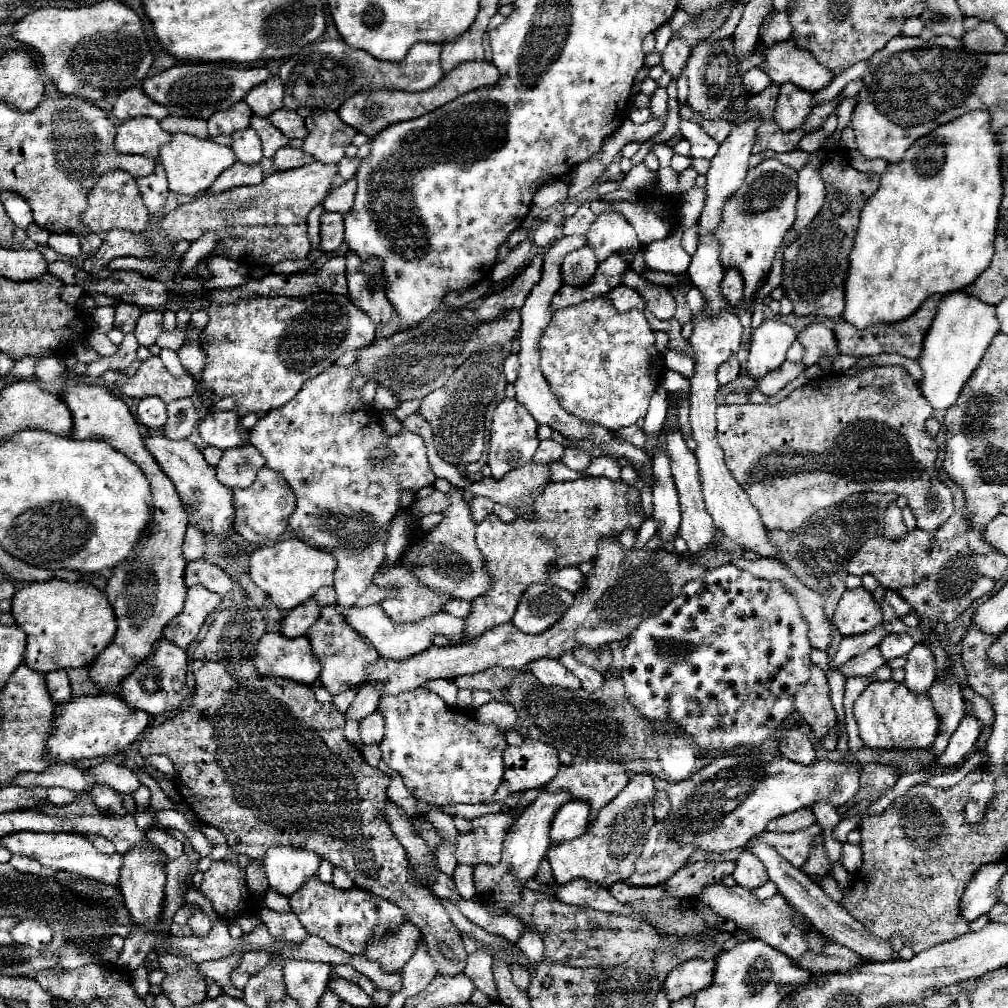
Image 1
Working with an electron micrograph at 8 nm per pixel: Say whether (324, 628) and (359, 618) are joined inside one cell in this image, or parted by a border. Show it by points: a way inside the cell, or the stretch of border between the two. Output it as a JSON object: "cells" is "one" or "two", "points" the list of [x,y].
{"cells":"two","points":[[339,607],[339,611],[350,623],[350,626],[356,632],[363,634],[363,637],[366,637],[367,641],[374,645],[374,648],[381,657]]}

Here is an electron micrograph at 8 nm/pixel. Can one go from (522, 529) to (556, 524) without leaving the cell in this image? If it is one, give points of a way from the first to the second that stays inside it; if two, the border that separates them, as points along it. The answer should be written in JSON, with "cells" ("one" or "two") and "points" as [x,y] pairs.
{"cells":"one","points":[[539,525]]}

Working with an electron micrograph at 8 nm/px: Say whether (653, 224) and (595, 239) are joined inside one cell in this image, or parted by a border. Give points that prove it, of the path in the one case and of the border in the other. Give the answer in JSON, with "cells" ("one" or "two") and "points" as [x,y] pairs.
{"cells":"two","points":[[611,207],[614,210],[617,210],[620,214],[623,214],[623,217],[626,217],[626,220],[632,225],[632,228],[634,228],[642,248]]}

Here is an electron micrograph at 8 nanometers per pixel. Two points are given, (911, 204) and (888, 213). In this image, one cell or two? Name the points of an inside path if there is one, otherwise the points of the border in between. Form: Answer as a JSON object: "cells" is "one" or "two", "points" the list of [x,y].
{"cells":"one","points":[[898,215]]}

